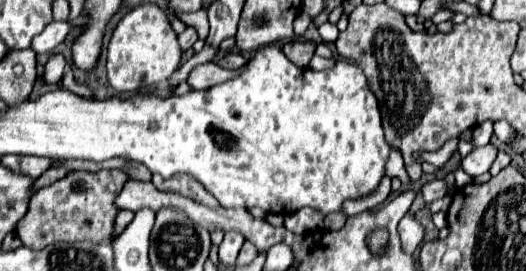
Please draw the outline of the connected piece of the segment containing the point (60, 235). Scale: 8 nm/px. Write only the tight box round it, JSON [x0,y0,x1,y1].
[16,169,128,249]

